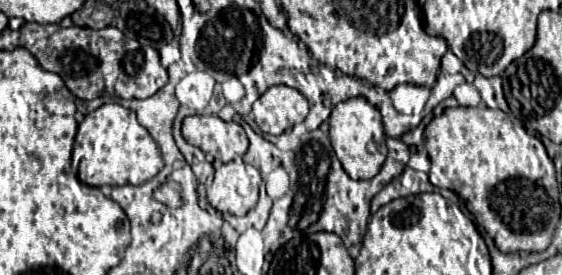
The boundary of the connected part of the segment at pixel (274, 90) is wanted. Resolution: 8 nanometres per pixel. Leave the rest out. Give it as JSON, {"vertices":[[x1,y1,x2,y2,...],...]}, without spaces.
{"vertices":[[280,84,268,88,252,104,252,114,264,134,278,136,294,124,304,122,308,116,308,102,296,88]]}

